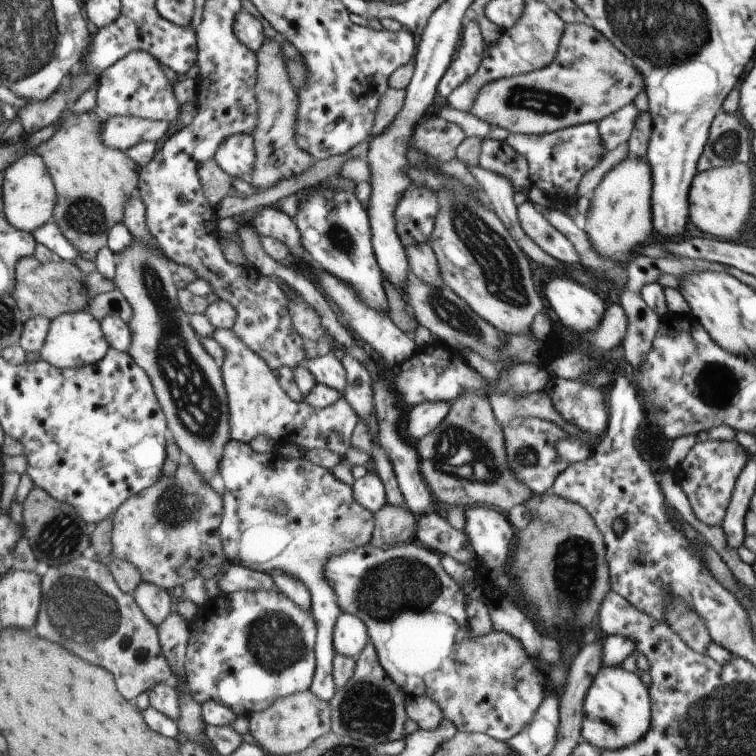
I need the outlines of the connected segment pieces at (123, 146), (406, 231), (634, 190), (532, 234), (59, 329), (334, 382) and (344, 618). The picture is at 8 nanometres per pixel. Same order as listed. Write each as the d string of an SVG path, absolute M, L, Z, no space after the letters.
M110 116L105 118L100 138L109 147L128 151L140 142L160 142L168 130L168 121L152 122L135 116Z
M412 183L406 188L394 214L396 232L406 248L422 244L429 238L438 210L438 198L428 187Z
M629 156L622 160L620 164L614 166L612 170L602 178L602 182L598 184L594 196L590 199L590 206L586 216L586 226L584 232L588 235L588 240L594 252L600 256L606 256L618 264L624 264L619 260L620 255L634 255L635 248L643 246L648 238L650 238L655 231L653 225L652 214L652 194L653 194L653 174L648 160L642 160L635 156Z
M525 201L517 207L517 212L522 230L543 252L554 256L560 263L571 265L580 262L580 252L576 252L574 244L544 218L533 203Z
M78 310L72 313L64 313L50 321L46 342L40 350L41 359L48 364L60 369L82 368L102 362L104 356L110 350L110 342L106 334L102 334L100 324L92 314Z
M334 350L318 358L304 359L304 366L312 372L317 384L324 384L338 390L341 395L346 390L346 372L344 366L336 356Z
M350 612L340 613L333 628L333 645L336 653L356 660L368 644L368 638L366 625L358 616Z

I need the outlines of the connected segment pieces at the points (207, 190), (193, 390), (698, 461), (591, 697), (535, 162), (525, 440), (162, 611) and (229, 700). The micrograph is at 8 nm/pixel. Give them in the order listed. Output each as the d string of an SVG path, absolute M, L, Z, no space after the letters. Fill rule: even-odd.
M215 159L204 162L199 168L199 178L204 186L204 194L208 202L218 204L222 199L228 197L232 190L233 178L224 172Z
M133 240L128 248L124 248L116 255L116 259L113 280L116 290L120 290L122 296L128 300L128 304L132 306L132 320L128 323L131 336L128 352L154 383L155 391L159 395L159 403L164 406L168 428L171 428L172 438L183 457L187 457L195 465L196 472L200 472L202 480L210 484L219 472L224 448L231 440L230 409L222 368L216 365L215 357L203 347L200 336L191 326L190 316L180 308L178 299L180 284L175 274L177 265L167 257L163 249L158 244L154 246L152 242Z
M698 442L692 446L688 456L673 467L672 475L688 498L696 518L706 526L721 526L730 504L738 476L742 474L749 452L736 442Z
M601 666L590 690L586 693L583 702L583 718L581 724L581 737L588 744L600 750L620 750L634 742L638 742L648 732L652 720L651 700L649 688L644 686L642 679L633 672L626 672L620 666Z
M589 122L571 126L543 135L510 133L506 144L528 160L532 188L540 188L544 196L558 198L578 198L578 184L582 176L594 168L607 151L598 134L598 123Z
M526 417L521 421L503 427L503 434L506 446L506 460L512 470L512 474L526 482L526 486L537 494L550 493L552 484L556 482L556 476L572 466L564 462L556 452L556 442L562 438L576 438L570 436L566 430L562 430L554 422L539 419L538 417Z
M142 580L139 586L136 586L132 595L148 620L156 624L156 627L162 624L175 608L175 601L169 591L146 580Z
M248 590L220 594L202 603L190 620L184 670L192 698L201 704L208 700L228 706L239 716L266 710L278 698L304 692L311 687L315 673L317 626L313 614L298 608L288 596L274 590Z

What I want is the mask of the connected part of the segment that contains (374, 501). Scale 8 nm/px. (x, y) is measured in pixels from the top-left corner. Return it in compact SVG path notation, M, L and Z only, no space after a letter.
M366 473L352 485L354 500L370 512L378 512L387 503L387 496L378 474Z

